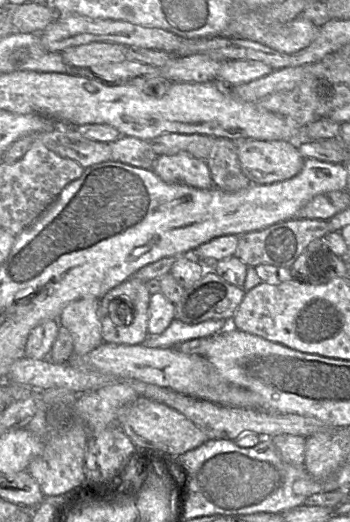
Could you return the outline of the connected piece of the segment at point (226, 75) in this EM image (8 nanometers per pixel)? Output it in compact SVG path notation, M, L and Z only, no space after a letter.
M258 60L221 61L218 78L229 86L247 83L269 75L274 69Z

